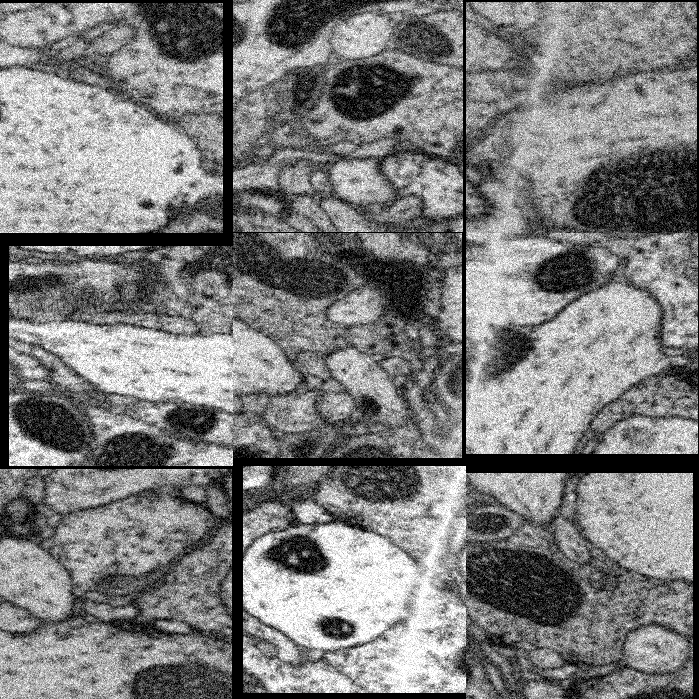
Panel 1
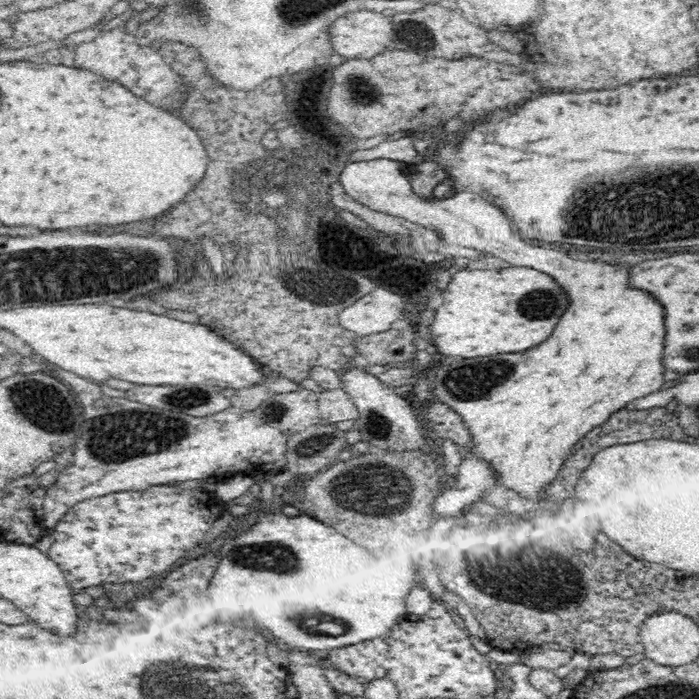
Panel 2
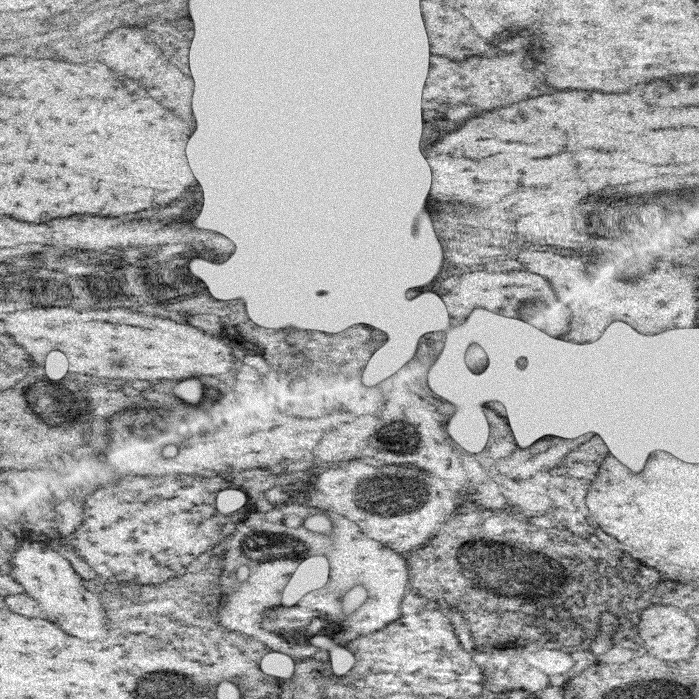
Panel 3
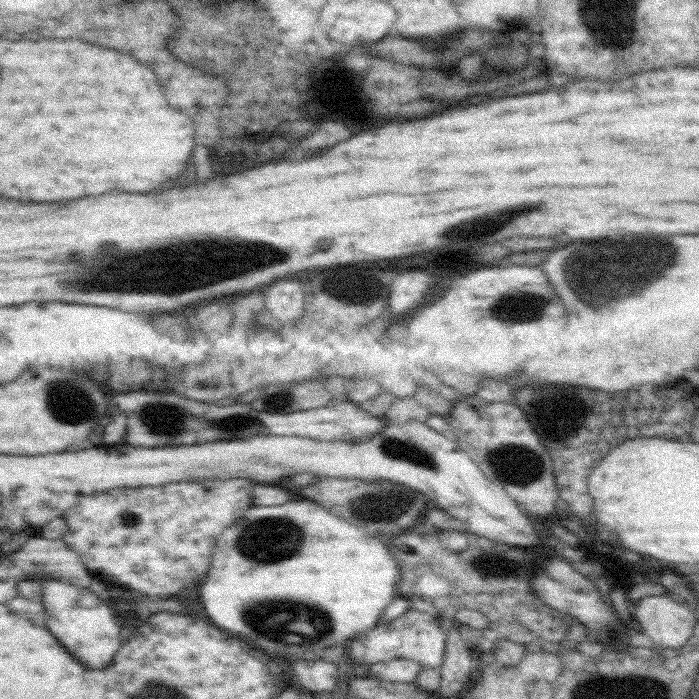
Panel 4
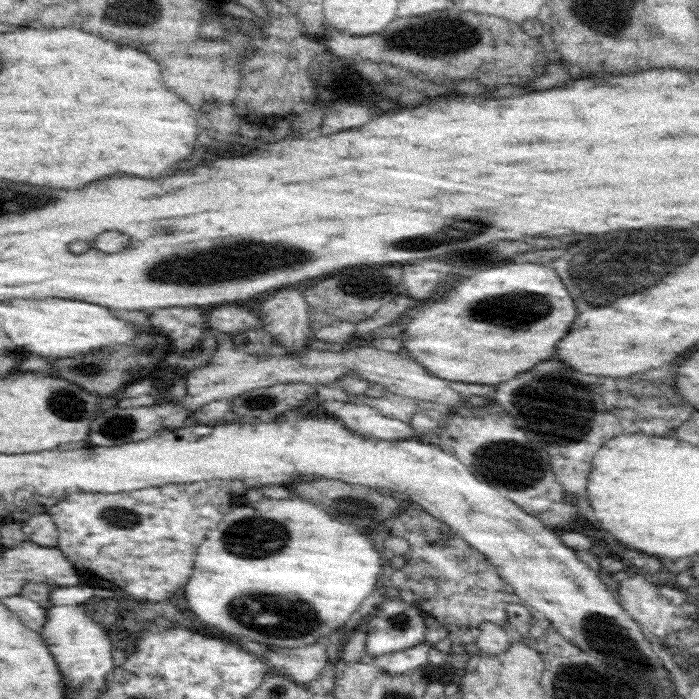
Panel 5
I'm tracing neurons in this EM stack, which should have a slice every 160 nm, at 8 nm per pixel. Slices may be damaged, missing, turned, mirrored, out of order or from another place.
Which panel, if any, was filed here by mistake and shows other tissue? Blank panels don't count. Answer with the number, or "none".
none

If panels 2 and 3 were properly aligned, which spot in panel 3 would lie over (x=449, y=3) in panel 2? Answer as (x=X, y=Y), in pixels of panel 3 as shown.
(x=453, y=3)

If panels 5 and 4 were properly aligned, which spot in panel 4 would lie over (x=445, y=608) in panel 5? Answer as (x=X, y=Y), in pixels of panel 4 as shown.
(x=451, y=608)

